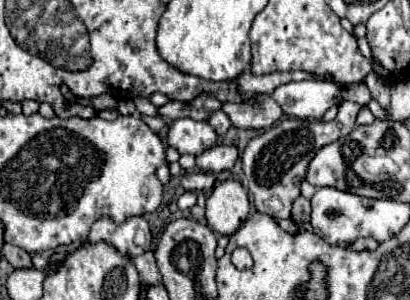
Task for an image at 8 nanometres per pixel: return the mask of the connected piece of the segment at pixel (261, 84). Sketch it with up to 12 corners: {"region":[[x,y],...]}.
{"region":[[245,70],[235,82],[251,98],[271,94],[293,80],[331,80],[303,70],[255,76]]}

